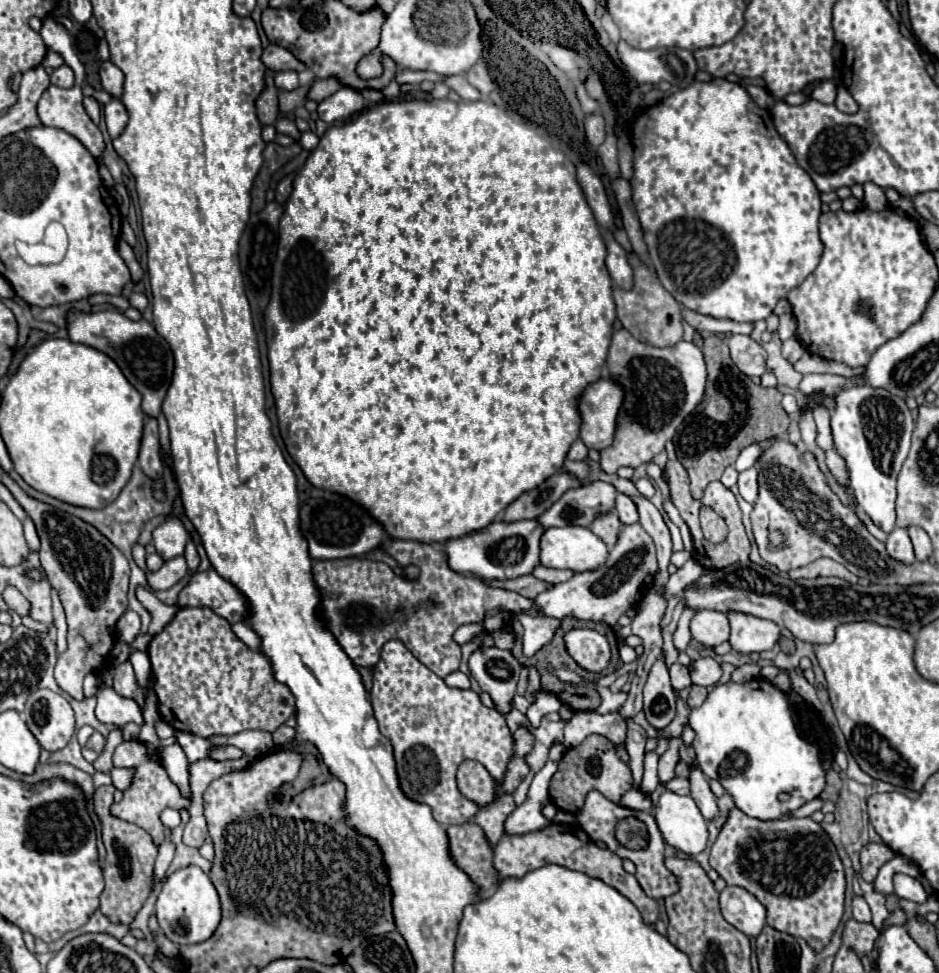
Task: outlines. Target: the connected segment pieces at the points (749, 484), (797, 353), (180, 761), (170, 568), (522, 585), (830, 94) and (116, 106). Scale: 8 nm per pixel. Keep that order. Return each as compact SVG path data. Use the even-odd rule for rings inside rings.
M751 467L751 469L743 471L743 473L739 473L737 487L739 487L739 495L747 503L755 503L755 499L757 499L757 469Z
M796 336L791 337L789 341L782 343L782 355L791 364L795 364L797 359L806 352L806 346L797 339Z
M179 743L165 747L163 749L163 757L161 763L169 775L169 779L179 787L179 791L183 791L185 799L191 799L191 787L189 787L189 771L187 771L187 757L183 753L183 749L179 747Z
M175 557L171 561L165 561L165 565L159 571L149 573L147 581L149 581L149 587L153 591L157 591L157 589L169 589L169 587L173 587L185 575L187 575L185 557Z
M525 575L525 577L519 577L519 579L509 579L509 581L487 581L489 585L493 587L503 587L503 589L511 589L511 591L517 591L529 599L537 597L541 591L549 589L551 583L545 583L533 575Z
M821 81L813 89L813 93L811 93L811 97L817 99L817 101L821 101L821 103L833 103L835 101L835 95L837 95L837 89L835 89L835 83L833 81Z
M111 101L105 105L103 109L103 115L105 115L105 121L107 121L107 127L109 127L109 135L111 137L117 137L119 133L115 133L115 129L123 127L125 121L127 121L127 111L123 107L121 101Z

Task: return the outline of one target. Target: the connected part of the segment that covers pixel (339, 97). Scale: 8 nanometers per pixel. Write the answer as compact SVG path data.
M341 87L337 93L333 93L331 97L323 99L317 105L317 113L319 113L319 119L323 119L325 123L333 123L333 121L351 117L355 111L357 113L363 111L363 107L365 107L365 101L359 91Z

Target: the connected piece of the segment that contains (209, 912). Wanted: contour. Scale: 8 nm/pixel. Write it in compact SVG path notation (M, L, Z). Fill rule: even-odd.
M185 867L175 871L163 885L155 913L163 933L179 945L191 945L207 941L221 921L221 901L211 879L199 867Z

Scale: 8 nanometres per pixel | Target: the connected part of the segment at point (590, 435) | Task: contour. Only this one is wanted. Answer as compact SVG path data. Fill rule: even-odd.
M613 379L591 383L581 397L581 441L589 449L609 447L615 435L617 411L623 401L623 389Z

